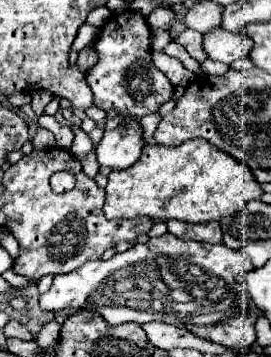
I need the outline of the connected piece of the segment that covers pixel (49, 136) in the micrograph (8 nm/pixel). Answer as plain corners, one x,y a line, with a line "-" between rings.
39,128
39,130
35,132
35,136
33,136
31,142
33,142
35,148
43,150
43,148
55,146
55,136
53,136
53,132
49,132
49,130
45,130
45,128

